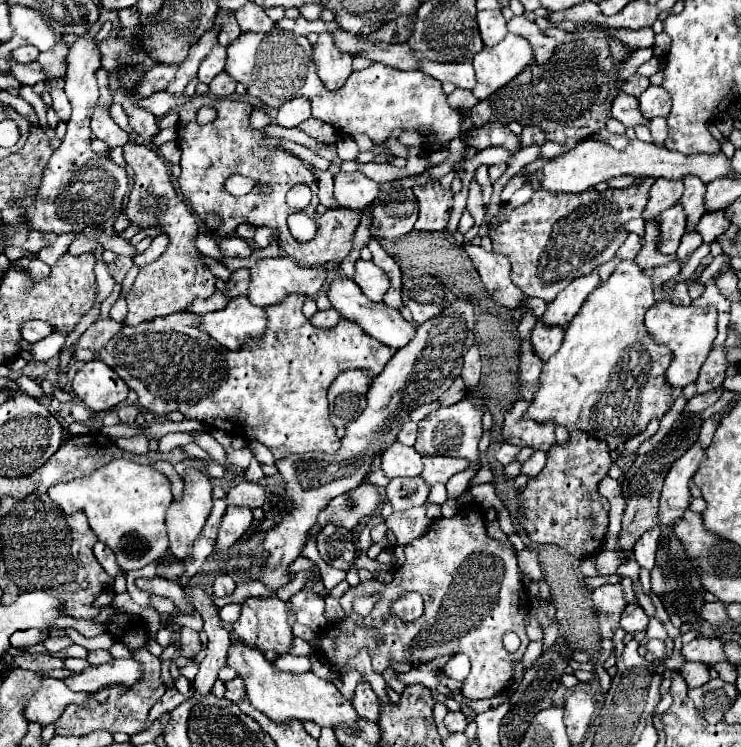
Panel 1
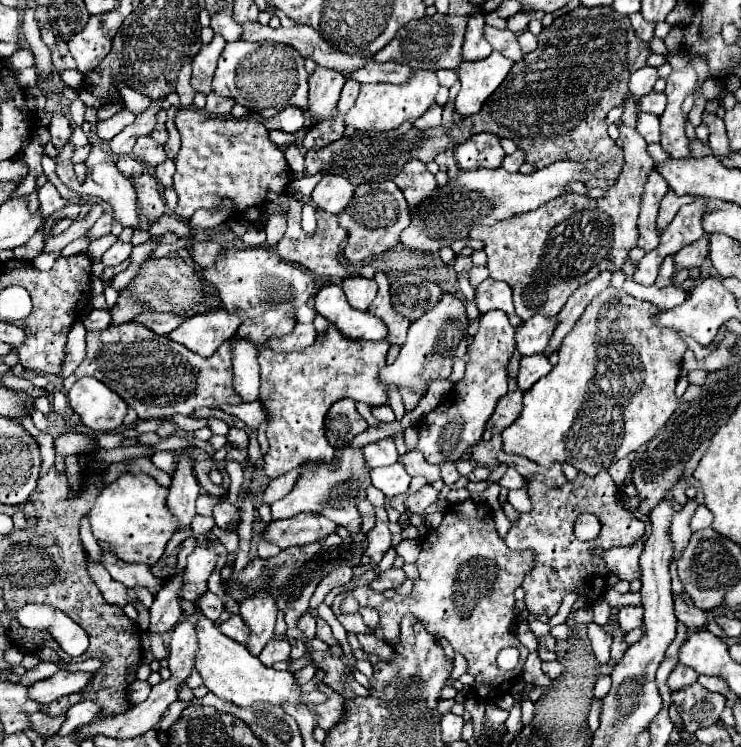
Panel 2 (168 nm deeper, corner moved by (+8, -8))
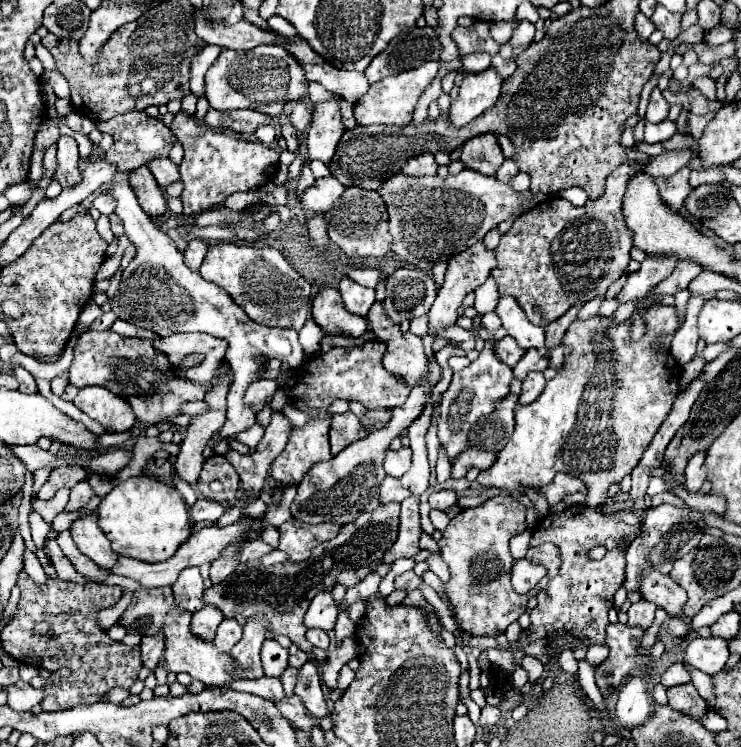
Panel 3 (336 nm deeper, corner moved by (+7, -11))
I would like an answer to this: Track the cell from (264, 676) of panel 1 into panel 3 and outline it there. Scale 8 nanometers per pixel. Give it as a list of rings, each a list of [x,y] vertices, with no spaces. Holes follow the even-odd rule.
[[[164,586],[164,588],[140,588],[132,594],[132,602],[130,606],[124,610],[124,614],[120,616],[118,624],[124,626],[128,630],[128,634],[132,632],[132,628],[140,634],[158,634],[164,632],[164,642],[166,642],[166,668],[168,672],[188,672],[192,678],[202,680],[206,686],[212,688],[220,688],[220,690],[228,690],[228,682],[236,680],[238,674],[242,672],[234,672],[234,676],[230,676],[224,666],[232,662],[232,658],[228,654],[222,654],[212,642],[204,642],[200,638],[196,638],[190,632],[190,620],[192,614],[178,608],[174,604],[174,596],[172,596],[172,588]]]

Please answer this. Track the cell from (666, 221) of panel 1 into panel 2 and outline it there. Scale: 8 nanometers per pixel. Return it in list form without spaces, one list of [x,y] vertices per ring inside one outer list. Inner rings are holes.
[[[669,191],[669,193],[663,197],[661,207],[659,207],[657,233],[663,233],[663,229],[667,229],[667,225],[673,221],[673,217],[675,217],[675,213],[681,209],[681,205],[691,203],[691,201],[695,201],[695,197],[687,197],[687,195],[679,197],[679,195],[675,195],[673,191]]]

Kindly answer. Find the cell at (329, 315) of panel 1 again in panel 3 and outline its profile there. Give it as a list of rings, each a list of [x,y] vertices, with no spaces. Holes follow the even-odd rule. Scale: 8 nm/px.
[[[128,182],[114,184],[110,194],[118,202],[116,214],[124,222],[126,236],[136,246],[136,258],[128,268],[124,268],[116,296],[110,300],[112,312],[120,320],[152,330],[162,338],[178,332],[206,332],[228,342],[226,360],[232,368],[234,380],[228,392],[228,414],[220,430],[220,438],[236,438],[236,434],[248,430],[256,422],[252,408],[246,406],[242,398],[246,388],[260,378],[260,368],[266,362],[264,356],[268,360],[278,358],[280,362],[288,362],[292,364],[292,368],[298,368],[306,360],[304,350],[298,342],[298,332],[256,324],[246,316],[246,312],[240,310],[238,304],[234,304],[228,292],[192,272],[184,264],[184,256],[176,248],[176,242],[160,228],[156,228],[152,218],[140,208],[136,194],[132,192]]]

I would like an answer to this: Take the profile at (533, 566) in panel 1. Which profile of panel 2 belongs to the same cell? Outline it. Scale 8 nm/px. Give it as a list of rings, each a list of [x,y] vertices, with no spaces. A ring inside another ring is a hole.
[[[605,469],[597,473],[595,477],[589,477],[585,473],[577,473],[575,479],[567,481],[559,489],[547,489],[541,481],[529,483],[529,501],[531,511],[519,513],[519,521],[511,525],[505,543],[513,551],[525,551],[531,549],[535,553],[533,569],[523,579],[525,589],[525,603],[529,613],[533,615],[555,615],[561,599],[565,593],[575,591],[577,595],[583,595],[589,603],[599,599],[605,593],[605,581],[609,577],[609,571],[605,567],[605,561],[601,557],[595,557],[593,551],[597,547],[611,549],[611,547],[625,547],[633,545],[643,537],[645,525],[641,519],[635,517],[635,513],[621,509],[615,501],[617,485],[609,477]],[[581,513],[593,513],[601,523],[601,533],[593,541],[577,541],[573,535],[573,523]]]

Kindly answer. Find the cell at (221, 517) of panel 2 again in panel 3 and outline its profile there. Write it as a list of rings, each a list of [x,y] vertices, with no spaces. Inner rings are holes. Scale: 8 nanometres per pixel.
[[[196,500],[196,504],[190,506],[190,518],[194,522],[202,522],[202,520],[216,522],[222,514],[224,514],[224,506],[214,500]]]

